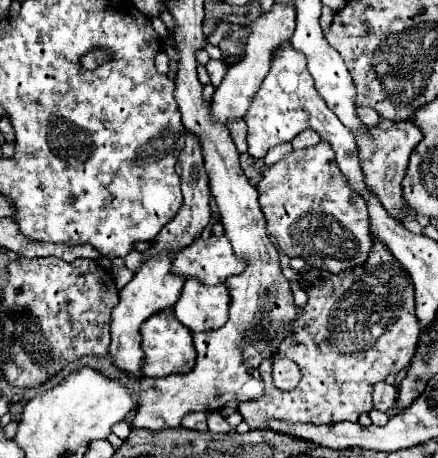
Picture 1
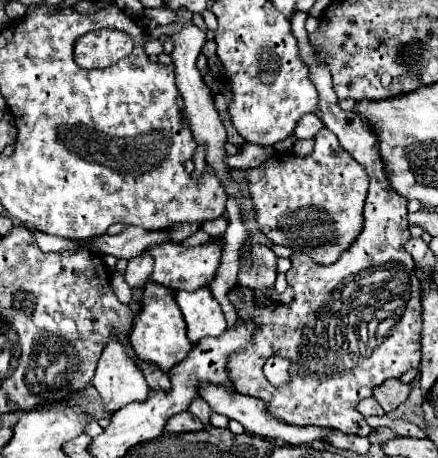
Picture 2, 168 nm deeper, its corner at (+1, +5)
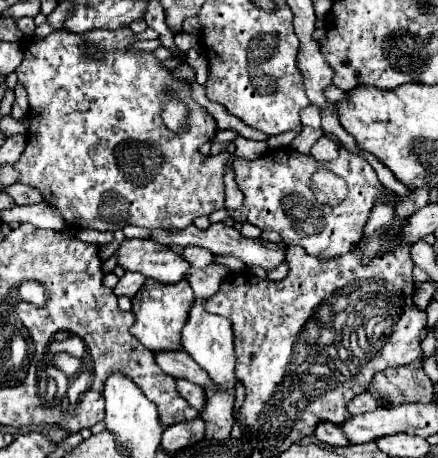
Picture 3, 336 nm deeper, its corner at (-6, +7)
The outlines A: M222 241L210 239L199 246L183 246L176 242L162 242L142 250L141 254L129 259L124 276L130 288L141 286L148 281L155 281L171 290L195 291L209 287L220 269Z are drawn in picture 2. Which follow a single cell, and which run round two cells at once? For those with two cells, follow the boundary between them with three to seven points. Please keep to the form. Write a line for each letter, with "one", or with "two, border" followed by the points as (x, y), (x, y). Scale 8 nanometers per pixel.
A: two, border (148, 248), (153, 258), (150, 280)

